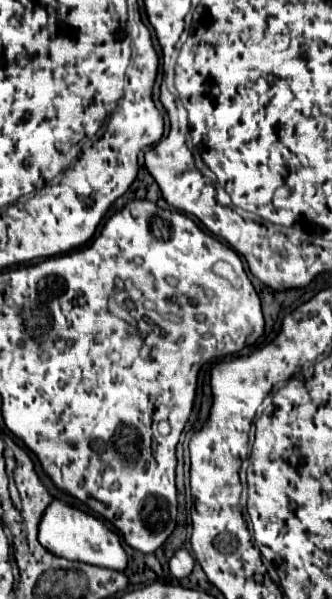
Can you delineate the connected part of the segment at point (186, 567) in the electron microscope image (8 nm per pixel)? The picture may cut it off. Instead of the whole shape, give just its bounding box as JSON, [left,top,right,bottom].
[170,549,194,579]

